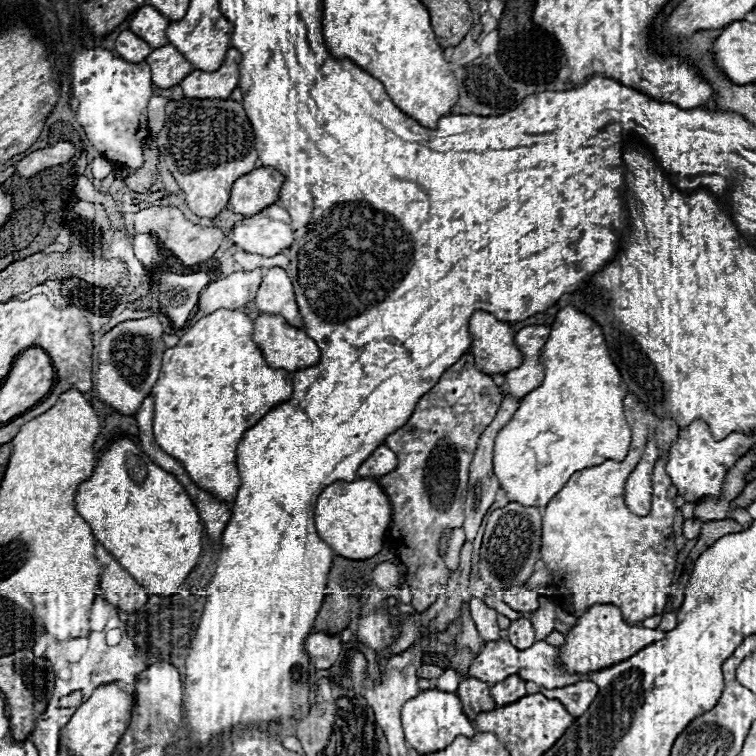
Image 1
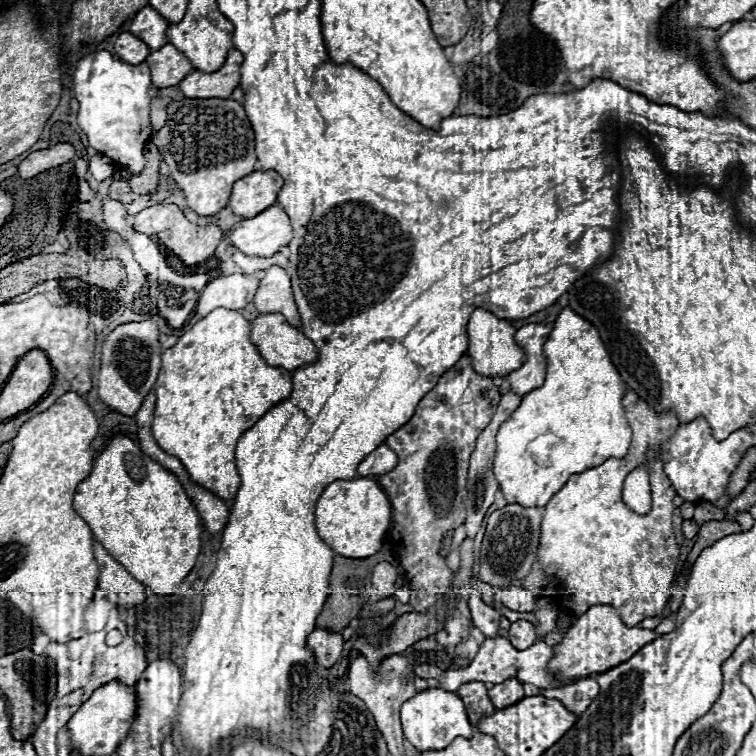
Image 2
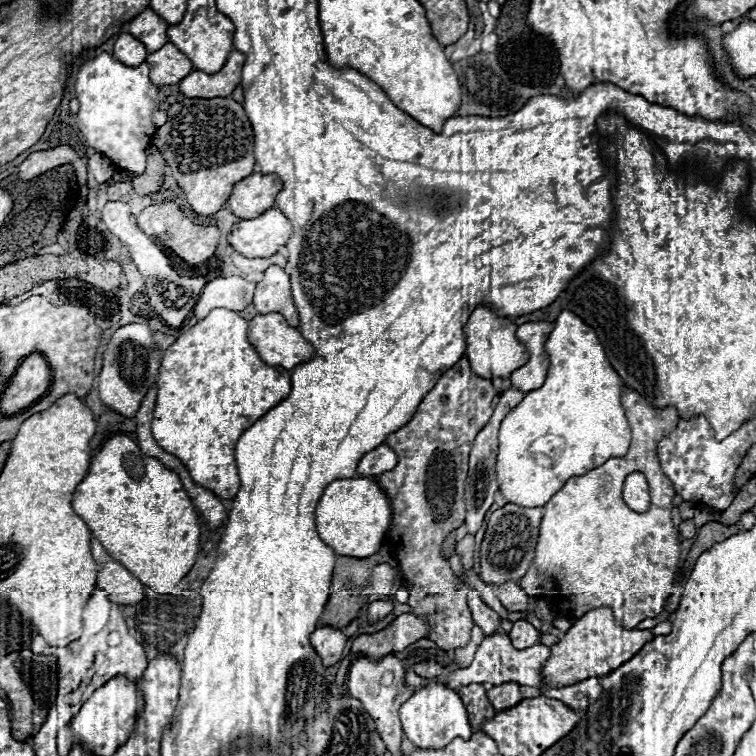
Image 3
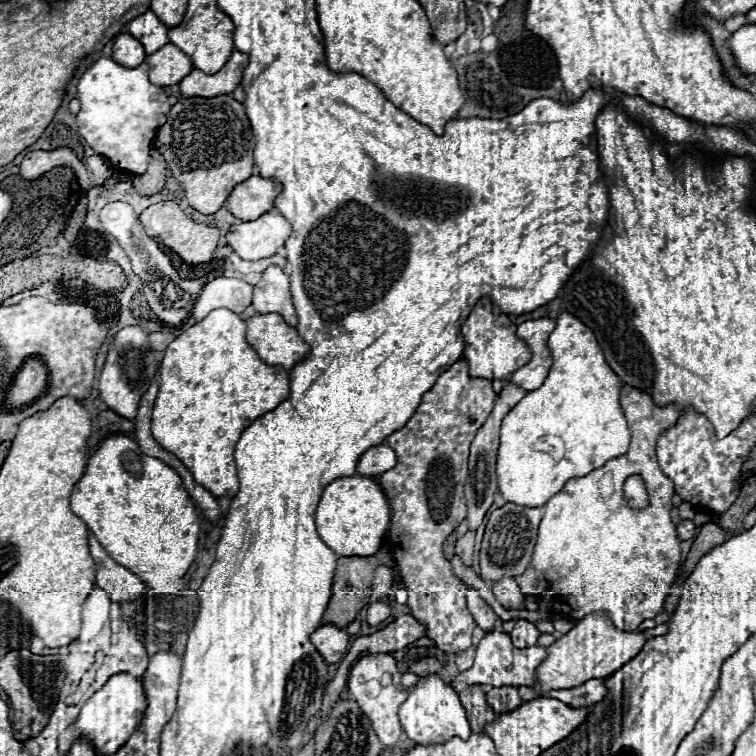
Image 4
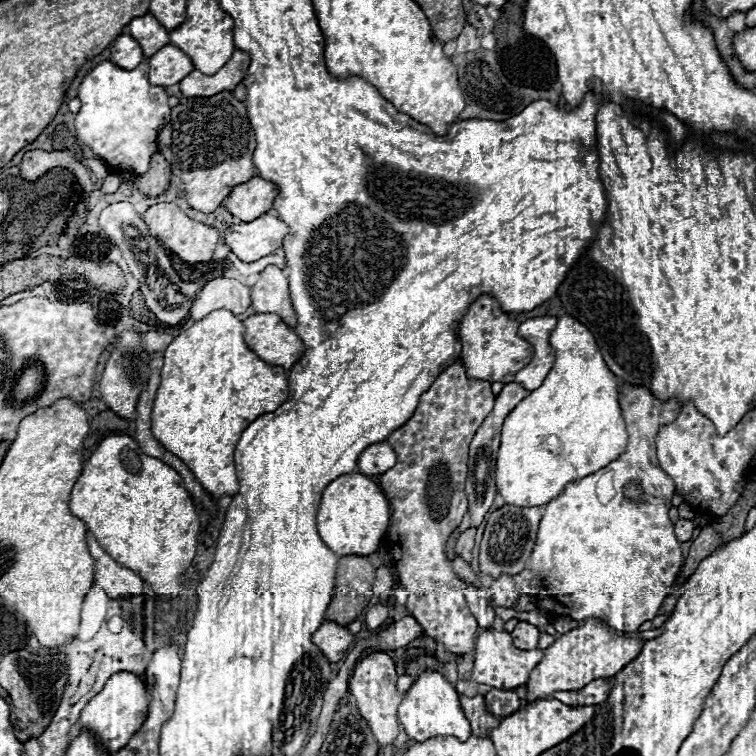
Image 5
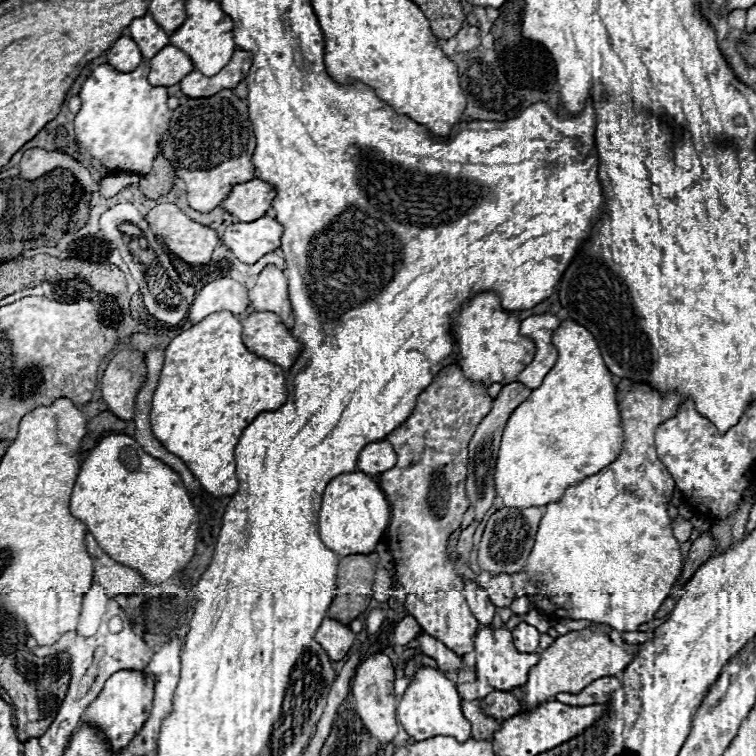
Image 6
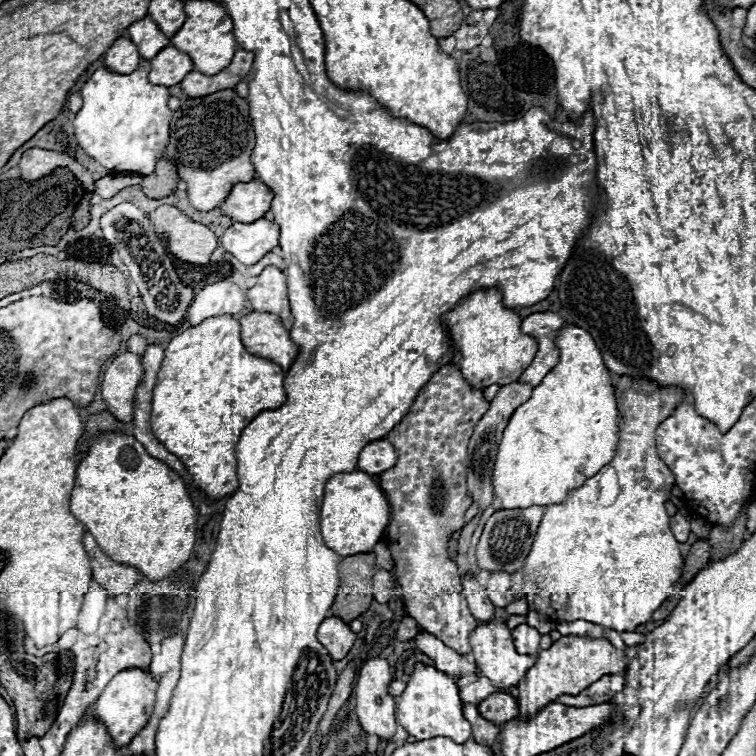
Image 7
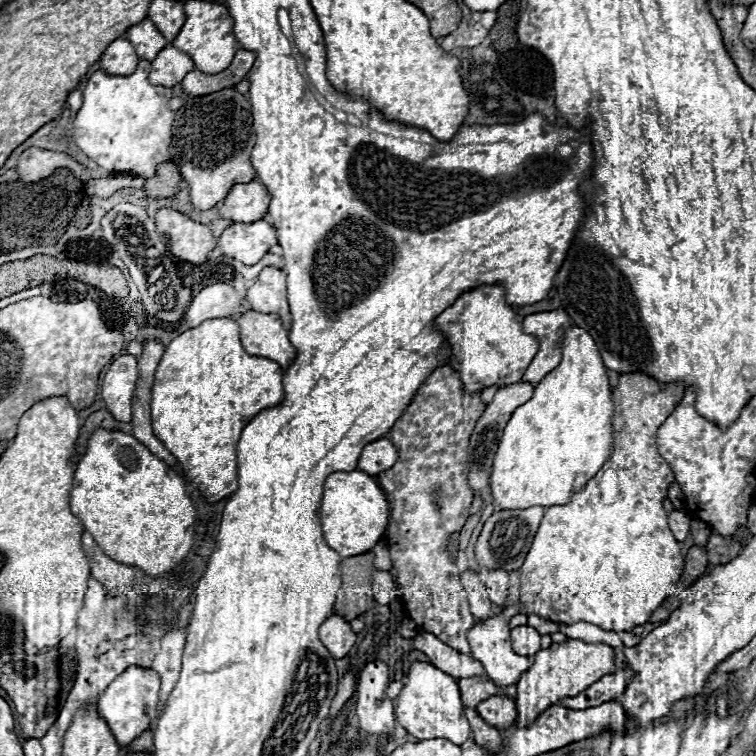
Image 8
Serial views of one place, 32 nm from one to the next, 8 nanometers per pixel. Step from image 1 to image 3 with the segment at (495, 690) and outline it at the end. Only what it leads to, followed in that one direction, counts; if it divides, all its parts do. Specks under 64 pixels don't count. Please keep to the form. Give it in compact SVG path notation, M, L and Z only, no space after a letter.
M502 684L498 688L492 688L492 690L488 690L488 700L496 708L496 712L514 708L516 704L522 702L520 686L518 684Z

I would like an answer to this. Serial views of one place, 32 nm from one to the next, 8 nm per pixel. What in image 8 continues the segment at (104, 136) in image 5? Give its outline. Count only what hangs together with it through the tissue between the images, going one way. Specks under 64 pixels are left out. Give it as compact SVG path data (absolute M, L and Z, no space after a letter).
M140 60L138 68L130 76L106 76L102 70L90 76L84 88L84 104L74 120L74 142L76 146L94 160L100 168L108 172L132 172L142 178L150 178L156 174L158 164L170 160L170 140L172 140L172 120L174 112L168 102L172 98L172 88L152 86L148 82L150 62Z

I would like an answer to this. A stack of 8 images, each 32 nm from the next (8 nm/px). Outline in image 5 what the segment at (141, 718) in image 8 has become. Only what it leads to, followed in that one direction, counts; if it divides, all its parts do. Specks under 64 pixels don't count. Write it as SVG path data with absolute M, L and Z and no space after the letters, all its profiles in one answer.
M116 672L104 684L102 692L98 692L98 696L94 696L90 704L86 704L78 720L78 726L88 728L100 740L104 750L114 754L120 748L124 748L130 742L130 738L138 732L138 728L144 724L150 708L150 698L152 698L150 686L146 684L144 676L132 674L132 672Z

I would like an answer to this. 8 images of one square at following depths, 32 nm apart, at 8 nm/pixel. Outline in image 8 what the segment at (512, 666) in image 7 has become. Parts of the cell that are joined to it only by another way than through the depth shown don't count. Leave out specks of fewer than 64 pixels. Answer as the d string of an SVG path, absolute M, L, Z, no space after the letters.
M516 604L516 606L508 606L502 614L498 616L490 616L486 620L478 620L468 632L466 632L466 638L470 642L470 652L472 656L482 662L482 666L486 668L486 674L498 684L498 686L510 686L510 684L516 684L518 678L522 676L522 672L526 672L526 668L530 668L530 664L534 660L526 658L526 656L516 656L510 648L510 628L508 628L508 620L514 616L514 614L520 614L522 612L522 604Z

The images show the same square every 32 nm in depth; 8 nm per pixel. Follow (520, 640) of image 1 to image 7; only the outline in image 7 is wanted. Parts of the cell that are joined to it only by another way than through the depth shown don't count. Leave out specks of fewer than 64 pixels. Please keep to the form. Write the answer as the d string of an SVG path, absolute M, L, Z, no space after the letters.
M520 624L512 630L512 640L514 640L514 648L518 654L538 654L540 650L540 634L536 628L528 626L528 624Z

